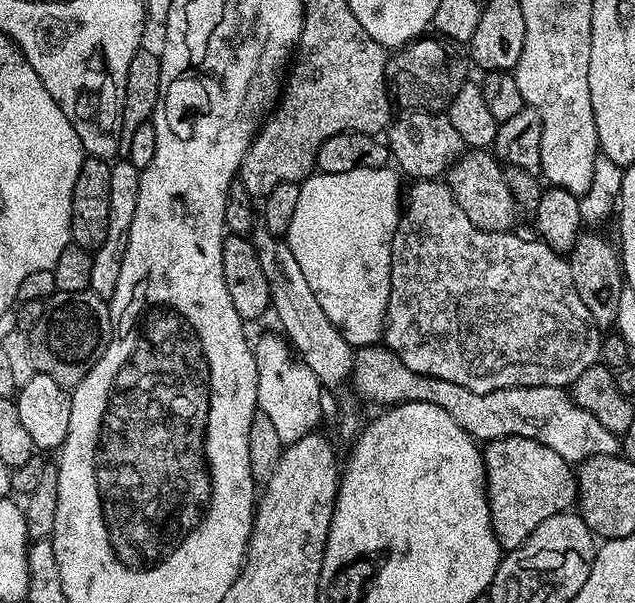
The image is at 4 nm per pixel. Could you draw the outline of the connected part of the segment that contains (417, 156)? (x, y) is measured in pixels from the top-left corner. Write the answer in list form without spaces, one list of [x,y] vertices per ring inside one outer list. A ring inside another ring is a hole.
[[[408,111],[400,116],[386,130],[386,144],[395,168],[405,178],[443,178],[466,149],[464,140],[458,135],[458,131],[454,131],[454,123],[450,123],[443,112]]]

